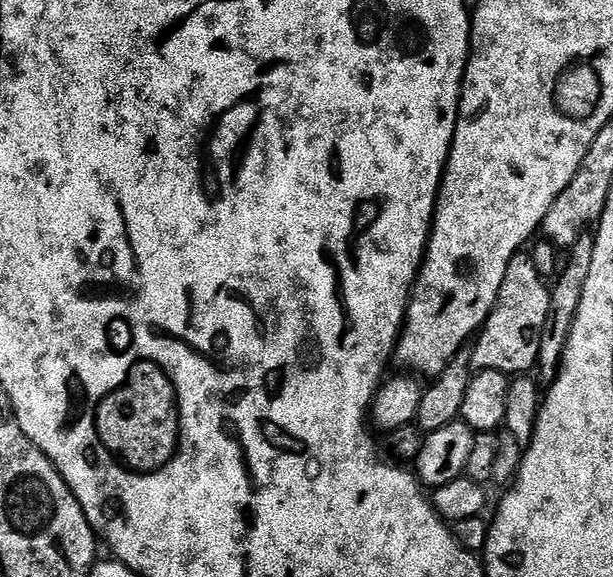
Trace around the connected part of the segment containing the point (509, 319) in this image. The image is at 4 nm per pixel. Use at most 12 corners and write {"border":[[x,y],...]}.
{"border":[[529,252],[469,350],[475,370],[526,375],[548,319],[547,278]]}

